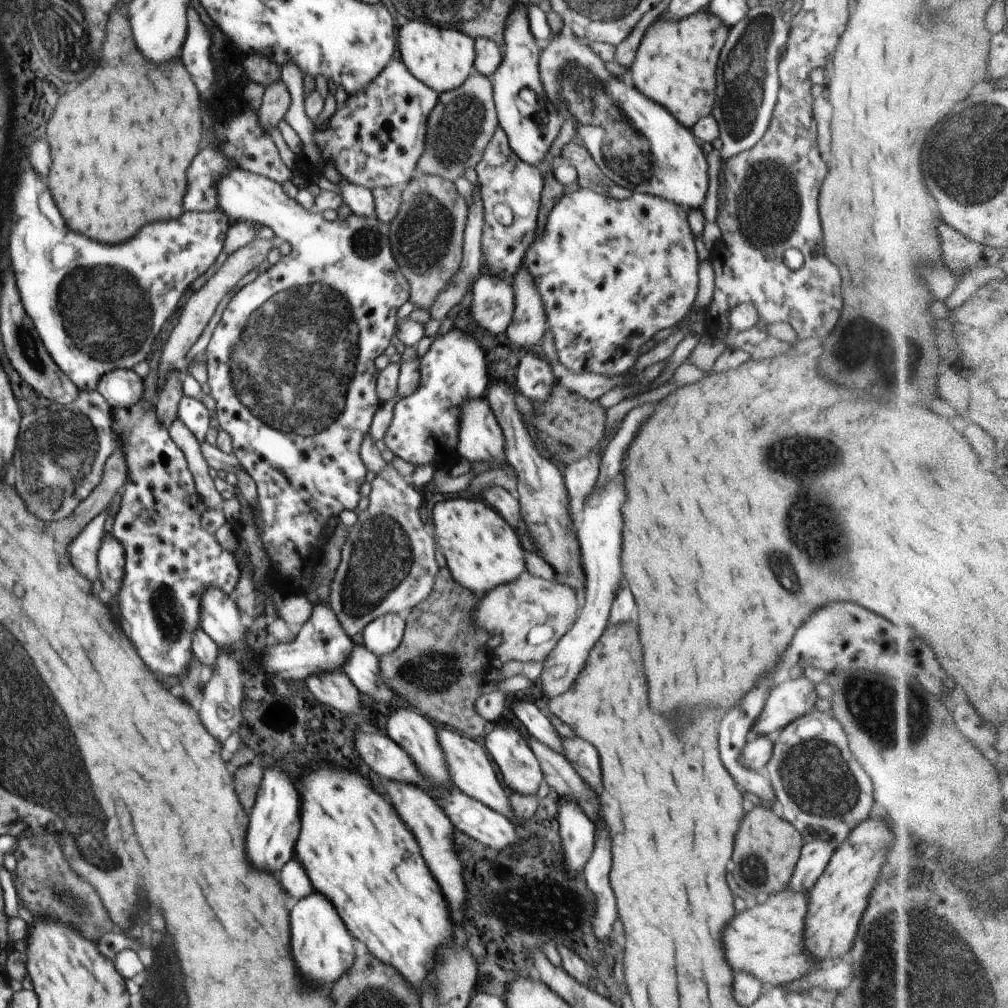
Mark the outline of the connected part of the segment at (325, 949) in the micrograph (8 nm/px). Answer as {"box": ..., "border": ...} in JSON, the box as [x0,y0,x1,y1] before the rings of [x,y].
{"box":[290,894,354,986],"border":[[[312,894],[296,902],[290,912],[290,934],[296,968],[302,980],[308,980],[308,984],[330,986],[338,982],[342,974],[348,972],[348,968],[354,964],[354,940],[336,914],[334,906],[322,894]]]}

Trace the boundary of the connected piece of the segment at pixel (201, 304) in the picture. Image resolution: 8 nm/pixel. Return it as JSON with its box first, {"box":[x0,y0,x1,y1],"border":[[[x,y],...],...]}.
{"box":[159,237,278,388],"border":[[[256,237],[246,246],[238,250],[233,250],[232,254],[228,254],[226,261],[220,266],[219,270],[188,298],[188,302],[184,304],[182,313],[179,314],[178,324],[173,328],[161,350],[159,388],[170,371],[180,369],[186,364],[186,354],[190,352],[190,348],[192,348],[196,340],[200,338],[202,331],[206,328],[208,322],[210,322],[210,318],[214,316],[214,312],[216,312],[220,300],[222,300],[232,288],[236,288],[236,284],[238,284],[248,272],[252,272],[256,266],[258,267],[261,262],[264,262],[267,254],[276,245],[278,245],[276,238],[274,240],[262,240]]]}

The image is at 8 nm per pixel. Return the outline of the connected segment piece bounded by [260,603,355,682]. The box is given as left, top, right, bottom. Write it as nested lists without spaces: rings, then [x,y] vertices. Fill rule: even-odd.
[[[316,603],[313,605],[310,618],[299,629],[296,629],[293,641],[269,640],[265,651],[260,653],[261,664],[263,670],[269,675],[277,676],[287,682],[304,681],[307,676],[340,669],[354,646],[354,640],[344,632],[338,617],[328,604]]]

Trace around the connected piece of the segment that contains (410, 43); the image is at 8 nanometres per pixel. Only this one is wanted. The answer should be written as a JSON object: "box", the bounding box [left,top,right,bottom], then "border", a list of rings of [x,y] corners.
{"box":[398,20,475,94],"border":[[[409,20],[398,29],[398,48],[408,70],[438,94],[458,88],[475,66],[475,39],[454,27]]]}

